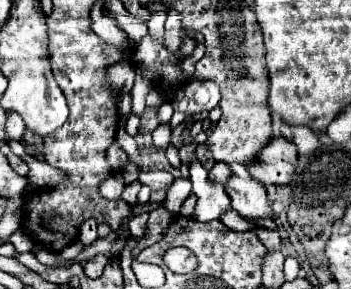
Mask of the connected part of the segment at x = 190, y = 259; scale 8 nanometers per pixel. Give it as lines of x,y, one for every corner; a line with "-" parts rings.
174,247
163,255
165,265
176,273
189,273
197,268
198,260
196,256
184,247

